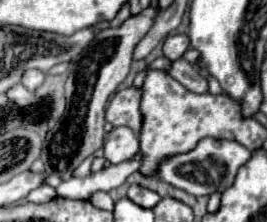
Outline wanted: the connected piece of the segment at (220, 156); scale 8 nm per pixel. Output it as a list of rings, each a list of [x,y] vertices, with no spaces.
[[[205,138],[197,144],[197,148],[193,148],[193,152],[183,152],[181,156],[169,156],[169,160],[161,160],[161,168],[157,168],[157,178],[193,196],[209,196],[213,192],[223,192],[225,188],[229,188],[237,170],[249,158],[251,152],[233,140]]]

